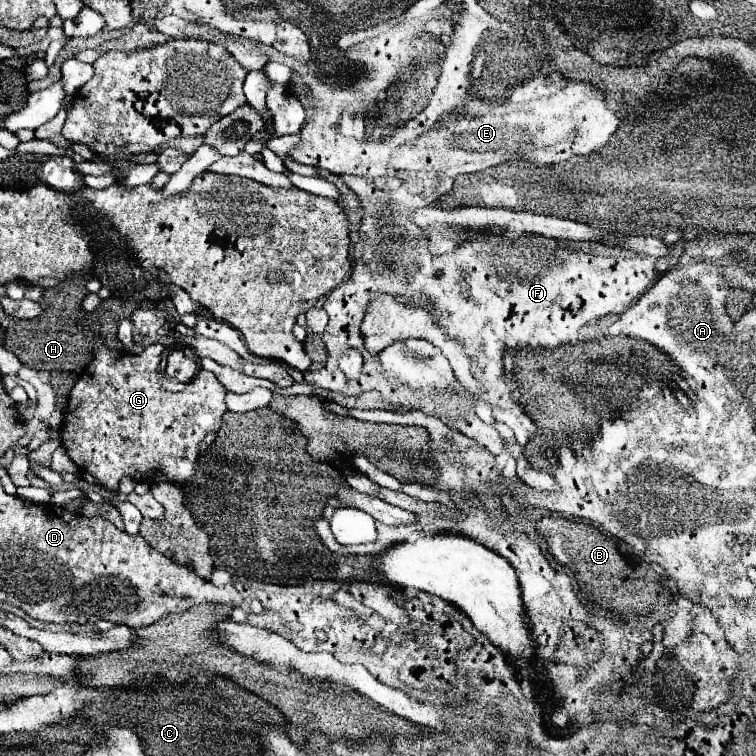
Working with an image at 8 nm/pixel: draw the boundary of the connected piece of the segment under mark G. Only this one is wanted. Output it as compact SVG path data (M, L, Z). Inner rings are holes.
M100 334L94 340L94 352L90 366L82 372L80 380L70 390L68 406L64 410L64 420L60 426L60 442L74 464L92 474L106 490L116 492L120 478L128 476L142 484L184 484L196 474L194 464L200 458L200 444L206 434L218 432L222 416L228 412L226 388L216 380L212 372L198 370L198 374L188 382L188 388L178 394L168 394L158 384L156 374L148 374L148 368L160 366L160 356L164 352L162 344L150 344L140 356L110 350L102 344Z

